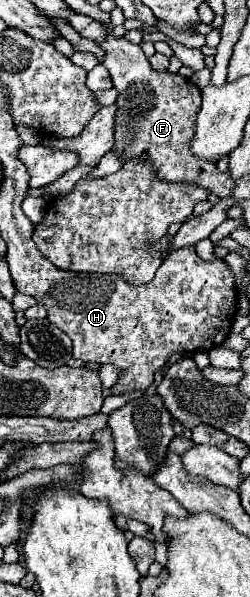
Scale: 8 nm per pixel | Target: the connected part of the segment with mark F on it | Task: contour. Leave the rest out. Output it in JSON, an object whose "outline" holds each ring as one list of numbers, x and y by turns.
{"outline":[[108,33,100,47,104,49,104,67,108,69,114,89,118,91,114,151,118,151,124,161,148,155,148,161,158,171,160,179,202,185,220,199,230,195,234,187,232,177,218,171,216,161,198,159,194,153,190,153,196,115,202,107,200,89,178,73,154,71,140,45,134,45,124,37,116,39,112,33]]}

